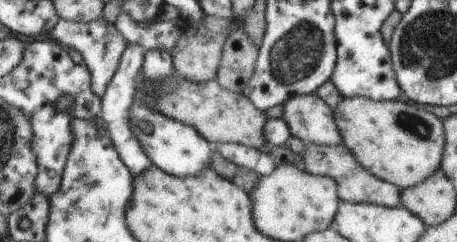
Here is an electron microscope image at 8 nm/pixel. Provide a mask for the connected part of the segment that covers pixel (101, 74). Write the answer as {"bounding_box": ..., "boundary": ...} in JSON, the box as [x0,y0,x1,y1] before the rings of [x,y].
{"bounding_box":[51,18,128,98],"boundary":[[[62,18],[58,26],[51,33],[54,39],[61,45],[72,47],[72,49],[81,54],[84,63],[91,69],[93,78],[92,91],[95,91],[96,95],[102,98],[110,86],[114,75],[116,75],[116,71],[118,71],[124,53],[128,48],[122,33],[116,29],[115,25],[106,23],[102,18],[92,22],[78,22]]]}

